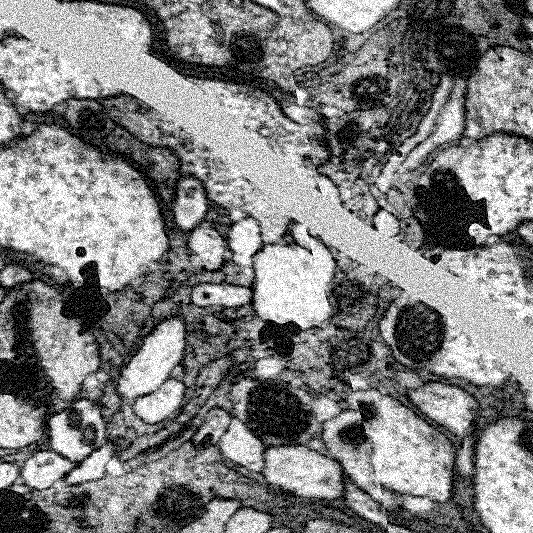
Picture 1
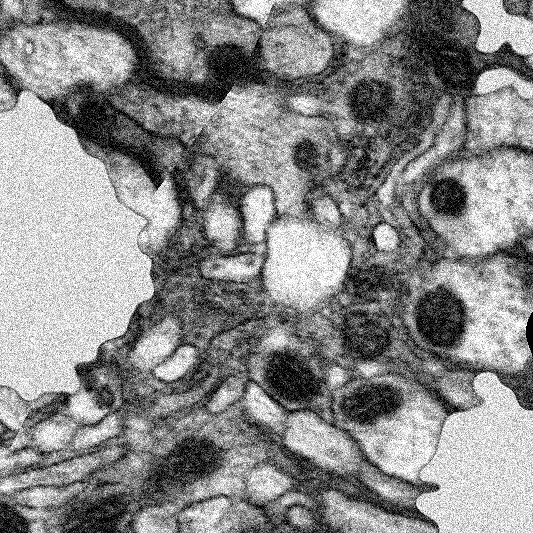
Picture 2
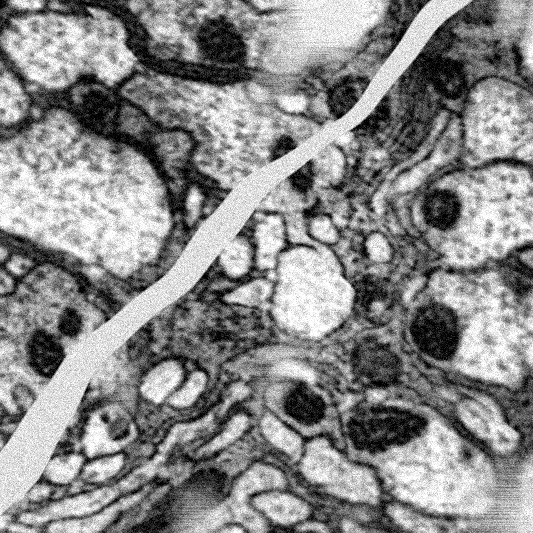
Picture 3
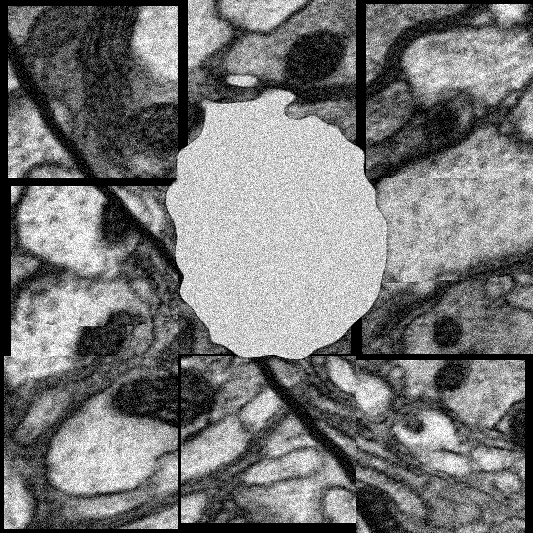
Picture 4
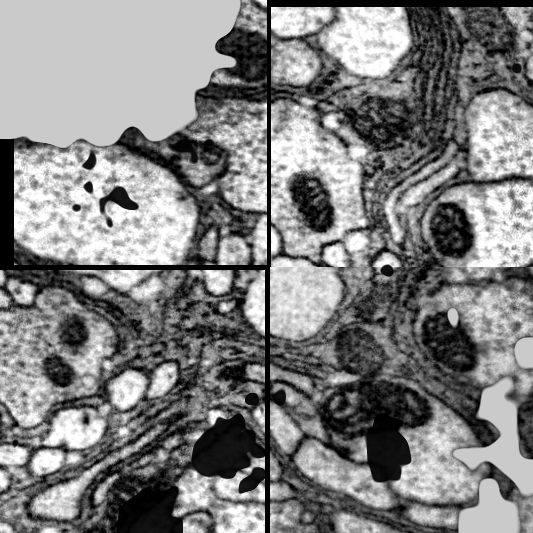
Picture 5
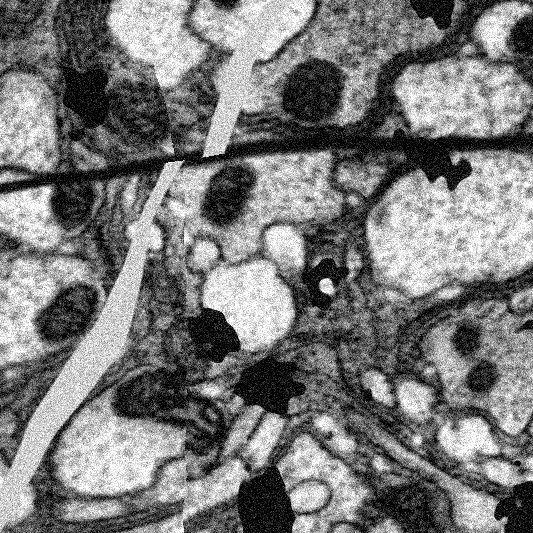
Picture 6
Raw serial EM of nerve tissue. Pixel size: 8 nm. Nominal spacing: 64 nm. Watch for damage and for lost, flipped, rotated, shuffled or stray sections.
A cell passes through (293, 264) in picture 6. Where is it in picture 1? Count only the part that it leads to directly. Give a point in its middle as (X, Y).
(245, 238)

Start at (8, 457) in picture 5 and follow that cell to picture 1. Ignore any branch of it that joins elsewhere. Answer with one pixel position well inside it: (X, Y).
(41, 472)

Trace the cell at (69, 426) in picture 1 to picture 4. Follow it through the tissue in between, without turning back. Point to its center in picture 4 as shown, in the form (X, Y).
(425, 429)

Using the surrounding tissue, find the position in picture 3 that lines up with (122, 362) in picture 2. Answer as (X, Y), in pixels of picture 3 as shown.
(136, 389)

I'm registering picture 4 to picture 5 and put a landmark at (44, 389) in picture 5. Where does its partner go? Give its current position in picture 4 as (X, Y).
(462, 395)

